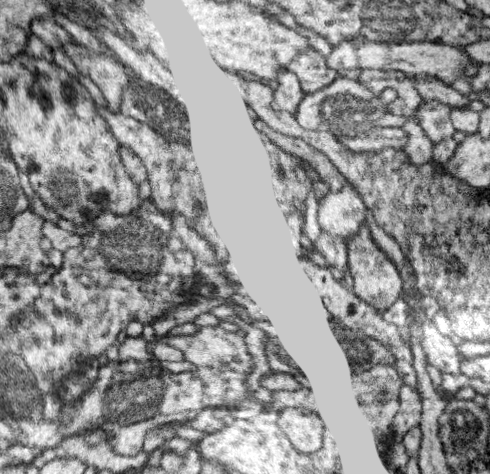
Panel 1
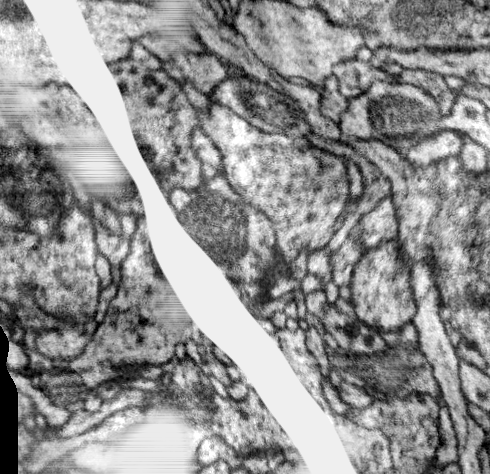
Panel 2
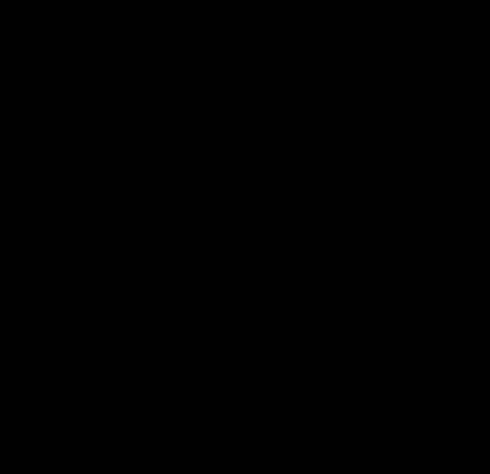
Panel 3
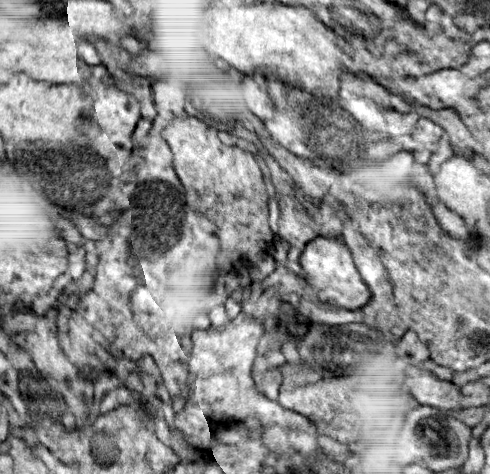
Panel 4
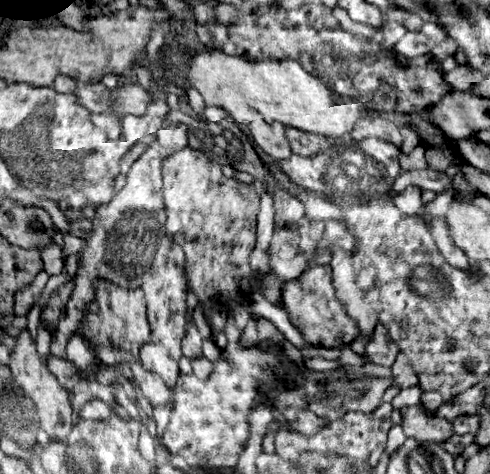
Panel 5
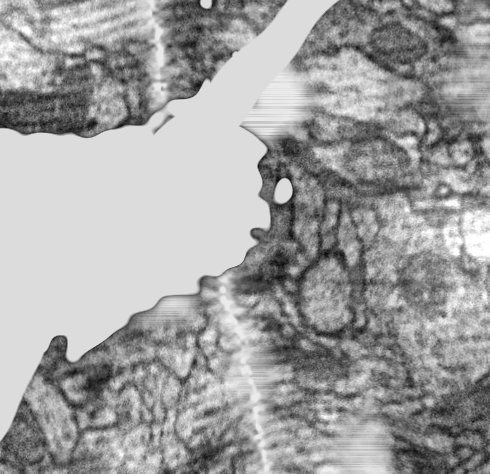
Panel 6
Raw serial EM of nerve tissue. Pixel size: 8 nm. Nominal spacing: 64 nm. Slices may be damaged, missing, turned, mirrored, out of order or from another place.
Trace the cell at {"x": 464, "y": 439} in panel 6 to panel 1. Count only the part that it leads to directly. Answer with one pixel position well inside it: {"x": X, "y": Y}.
{"x": 487, "y": 368}

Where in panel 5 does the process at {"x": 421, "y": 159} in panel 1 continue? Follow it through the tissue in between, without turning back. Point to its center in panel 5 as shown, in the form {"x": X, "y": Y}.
{"x": 409, "y": 201}

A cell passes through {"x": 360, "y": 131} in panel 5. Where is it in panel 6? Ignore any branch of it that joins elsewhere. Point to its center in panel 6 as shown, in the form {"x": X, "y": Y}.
{"x": 403, "y": 125}

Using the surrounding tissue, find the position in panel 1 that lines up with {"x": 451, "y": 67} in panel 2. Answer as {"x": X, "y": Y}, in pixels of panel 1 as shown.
{"x": 426, "y": 66}

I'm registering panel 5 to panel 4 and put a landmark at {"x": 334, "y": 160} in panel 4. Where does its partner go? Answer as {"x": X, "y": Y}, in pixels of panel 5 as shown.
{"x": 343, "y": 192}

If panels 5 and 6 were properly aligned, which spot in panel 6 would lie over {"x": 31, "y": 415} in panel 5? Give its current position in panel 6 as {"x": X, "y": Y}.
{"x": 36, "y": 430}

